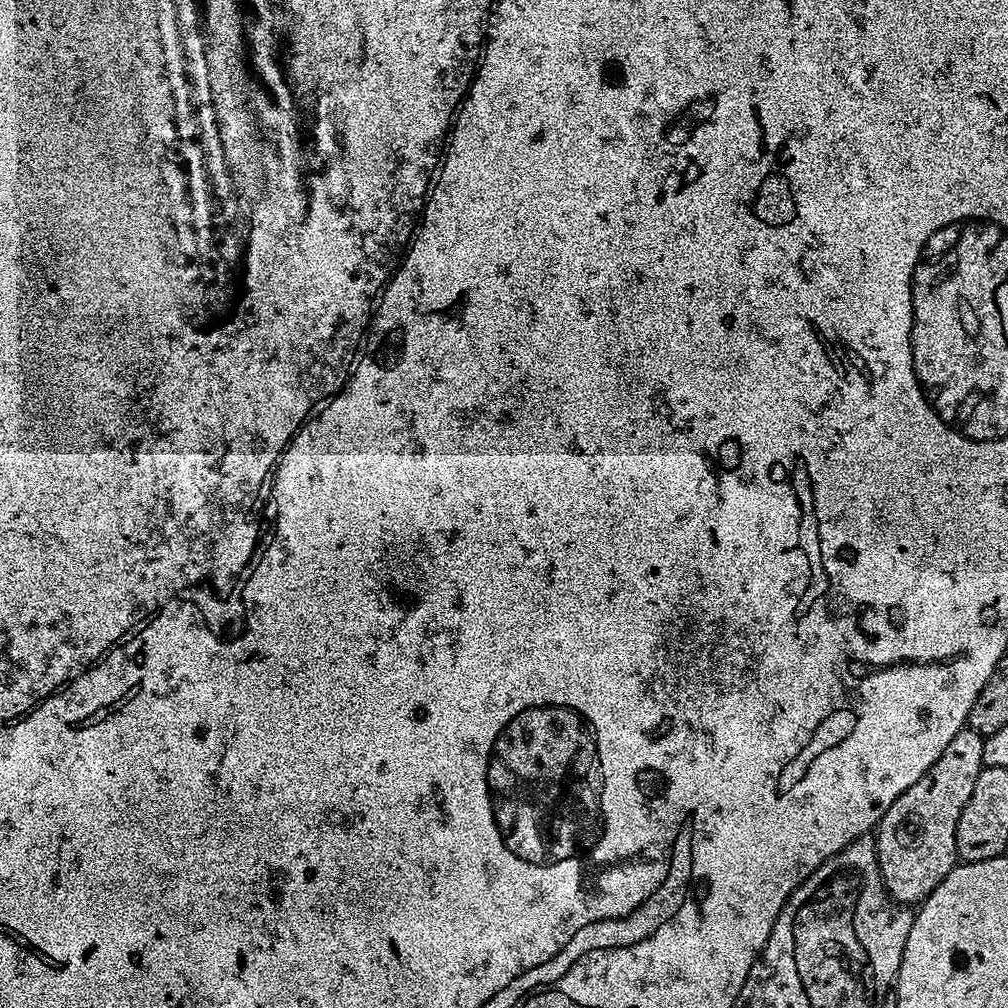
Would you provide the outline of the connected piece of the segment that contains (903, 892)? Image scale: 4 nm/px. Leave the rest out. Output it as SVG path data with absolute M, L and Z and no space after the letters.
M965 726L960 729L954 738L950 738L950 746L942 750L942 758L930 766L930 770L910 790L906 790L886 810L886 814L874 829L874 839L876 842L876 853L878 854L878 866L884 879L884 885L893 900L898 904L909 906L919 905L931 894L950 874L950 870L958 863L956 855L956 831L958 830L958 818L962 818L962 806L970 798L970 793L974 790L974 782L978 779L980 769L985 767L982 758L984 749L984 737Z

